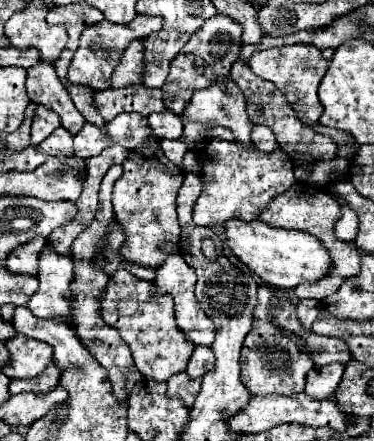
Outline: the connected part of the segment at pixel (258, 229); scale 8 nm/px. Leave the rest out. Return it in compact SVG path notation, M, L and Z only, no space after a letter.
M231 219L225 225L225 235L231 251L253 271L257 273L263 283L277 287L277 289L295 289L301 283L317 283L333 271L333 261L329 257L327 247L311 233L305 231L289 231L289 229L275 229L261 221L255 223L241 223Z

